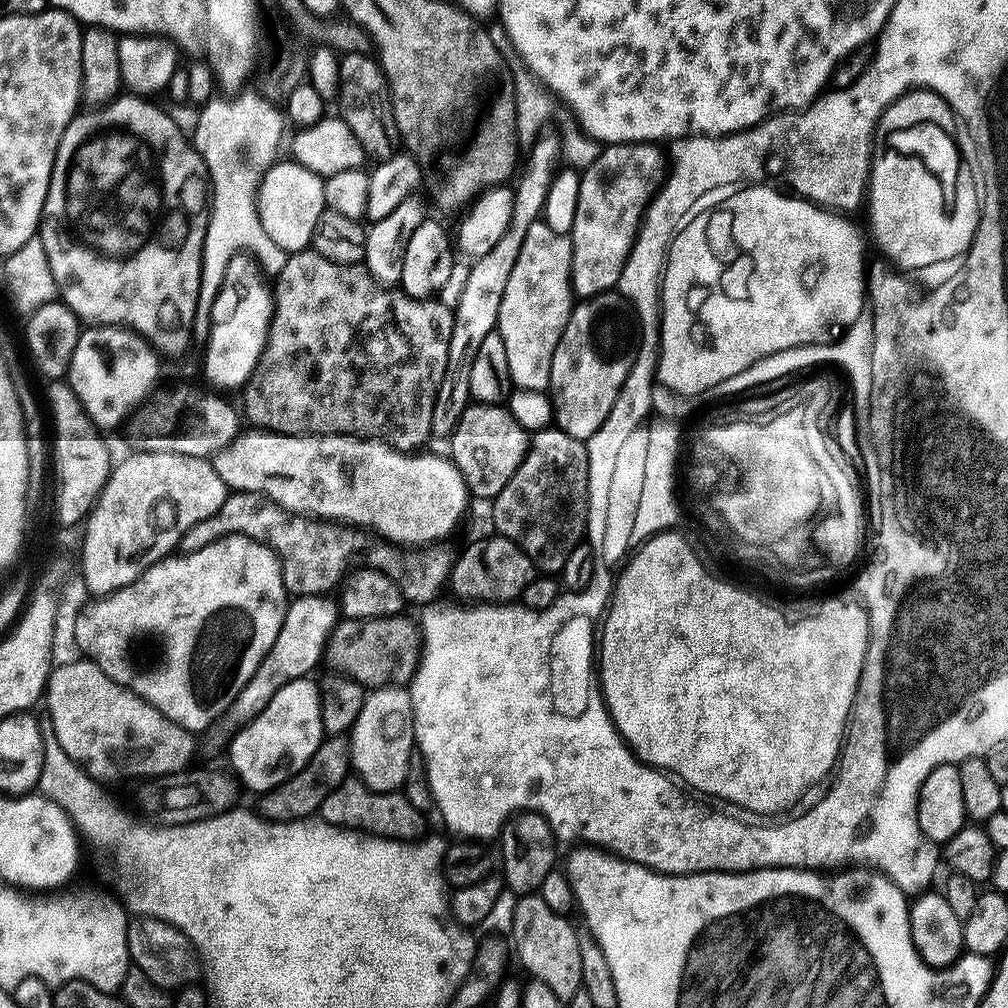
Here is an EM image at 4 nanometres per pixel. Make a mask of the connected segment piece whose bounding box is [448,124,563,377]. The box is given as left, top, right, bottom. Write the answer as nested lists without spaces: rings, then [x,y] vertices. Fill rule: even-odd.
[[[550,124],[544,125],[529,149],[531,152],[524,172],[513,189],[511,222],[507,224],[506,232],[502,234],[497,245],[491,248],[490,254],[484,255],[482,259],[471,265],[464,292],[454,309],[455,324],[451,336],[448,364],[456,367],[459,377],[463,377],[472,365],[474,354],[482,346],[486,334],[495,331],[502,296],[505,293],[506,283],[509,282],[514,263],[517,261],[522,242],[525,241],[530,226],[537,223],[543,213],[546,194],[558,168],[556,164],[561,161],[563,155],[563,141],[551,126]]]

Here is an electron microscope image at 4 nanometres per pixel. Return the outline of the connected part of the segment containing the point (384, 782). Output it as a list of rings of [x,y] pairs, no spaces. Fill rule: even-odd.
[[[404,686],[371,689],[350,733],[352,766],[355,775],[370,790],[395,792],[406,778],[410,758],[414,754],[416,731],[412,717],[412,693]]]

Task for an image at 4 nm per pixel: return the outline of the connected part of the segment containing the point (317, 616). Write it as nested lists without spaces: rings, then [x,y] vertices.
[[[297,596],[288,605],[288,612],[282,622],[282,630],[278,630],[278,638],[274,638],[274,646],[262,658],[258,670],[246,682],[236,699],[235,711],[240,711],[244,718],[251,718],[266,707],[270,698],[295,680],[303,680],[316,668],[319,660],[323,661],[326,649],[333,633],[338,627],[338,604],[335,599],[323,596]]]

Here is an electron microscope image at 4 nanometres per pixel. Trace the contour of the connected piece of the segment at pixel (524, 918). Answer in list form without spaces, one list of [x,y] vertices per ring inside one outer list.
[[[529,894],[517,899],[510,931],[510,937],[512,937],[510,944],[514,949],[515,959],[516,956],[520,959],[535,983],[546,986],[550,994],[554,994],[565,1002],[574,998],[574,994],[578,994],[584,987],[582,957],[578,951],[578,938],[576,937],[578,928],[568,919],[565,913],[550,910],[550,906],[542,902],[539,894]]]

